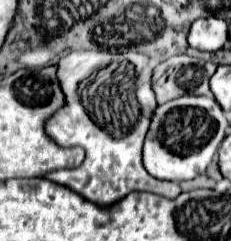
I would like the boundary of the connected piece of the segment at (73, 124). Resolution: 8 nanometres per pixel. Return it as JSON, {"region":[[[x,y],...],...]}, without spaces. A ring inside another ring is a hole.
{"region":[[[70,51],[58,61],[58,79],[60,79],[60,89],[64,91],[64,107],[44,123],[46,135],[56,141],[60,147],[72,147],[80,145],[86,151],[86,159],[78,169],[62,169],[62,171],[52,171],[44,175],[46,179],[70,187],[72,191],[80,193],[84,199],[108,207],[124,199],[132,191],[150,191],[162,197],[178,197],[180,185],[172,181],[160,181],[148,175],[148,171],[142,165],[142,143],[152,119],[154,109],[158,107],[150,77],[152,77],[152,65],[150,59],[142,53],[134,51],[122,51],[122,53],[98,53],[98,51]],[[128,85],[134,85],[134,91],[128,93]]]}

